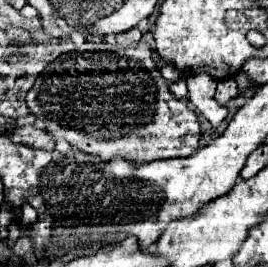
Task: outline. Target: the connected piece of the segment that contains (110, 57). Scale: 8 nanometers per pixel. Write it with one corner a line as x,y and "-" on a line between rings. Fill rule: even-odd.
117,51
101,53
65,53
45,67
27,91
27,107
35,117
45,119
47,133
57,139
67,139
75,149
97,155
103,163
121,157
135,167
159,159
189,157
199,149
199,121
197,115
179,99
175,99
159,75
151,59
129,59

